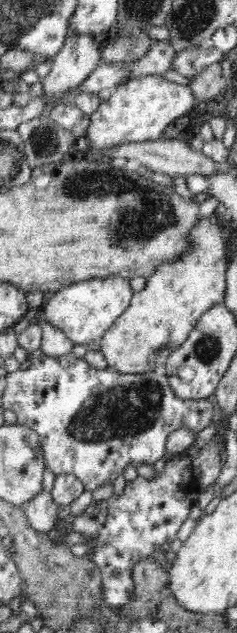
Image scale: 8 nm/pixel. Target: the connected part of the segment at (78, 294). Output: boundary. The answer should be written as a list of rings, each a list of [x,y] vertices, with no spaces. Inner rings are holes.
[[[122,278],[88,279],[61,286],[39,310],[38,319],[54,327],[74,345],[87,345],[101,340],[114,321],[130,305],[132,290]]]

